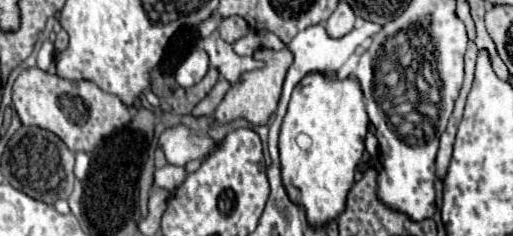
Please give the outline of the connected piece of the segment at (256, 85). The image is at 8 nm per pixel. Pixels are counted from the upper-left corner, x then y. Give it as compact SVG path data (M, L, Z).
M257 49L255 57L267 59L267 65L255 71L247 71L239 77L239 81L235 85L231 85L231 89L225 93L223 101L217 105L217 109L213 111L213 119L219 125L231 123L235 119L247 119L251 125L265 125L269 121L269 115L277 109L277 101L281 95L281 87L283 87L283 79L285 73L289 69L289 65L293 63L293 53L289 49Z

